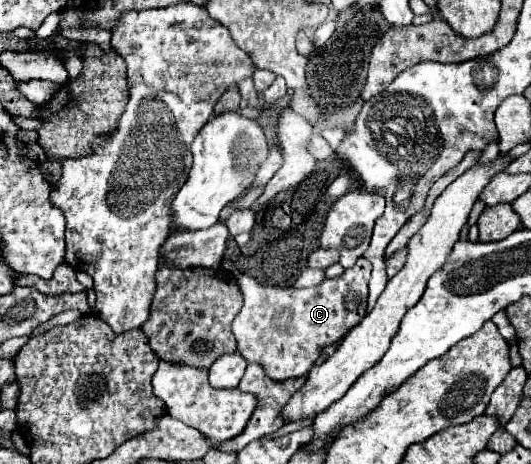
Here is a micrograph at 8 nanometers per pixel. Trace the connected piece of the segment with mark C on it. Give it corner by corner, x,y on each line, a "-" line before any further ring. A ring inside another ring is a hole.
358,258
356,266
342,276
302,290
260,286
250,276
238,276
238,286
244,296
244,306
232,322
238,354
248,362
260,362
266,374
278,382
306,376
326,346
338,344
342,336
362,322
370,270
370,262

